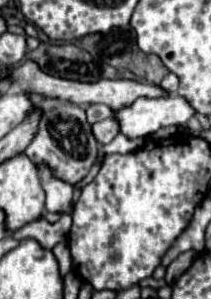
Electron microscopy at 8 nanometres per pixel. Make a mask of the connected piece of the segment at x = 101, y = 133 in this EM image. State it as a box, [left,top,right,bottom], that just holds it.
[91,118,119,144]

